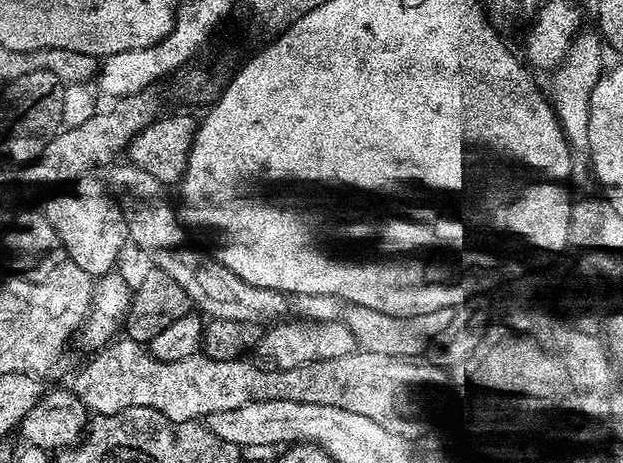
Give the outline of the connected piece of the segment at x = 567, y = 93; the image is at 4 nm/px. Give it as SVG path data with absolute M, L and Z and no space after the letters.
M580 33L571 43L571 51L563 57L562 62L550 75L552 78L549 101L559 117L559 127L563 130L568 145L579 156L586 155L589 148L589 100L593 88L605 73L603 50L605 51L605 46L598 33Z

